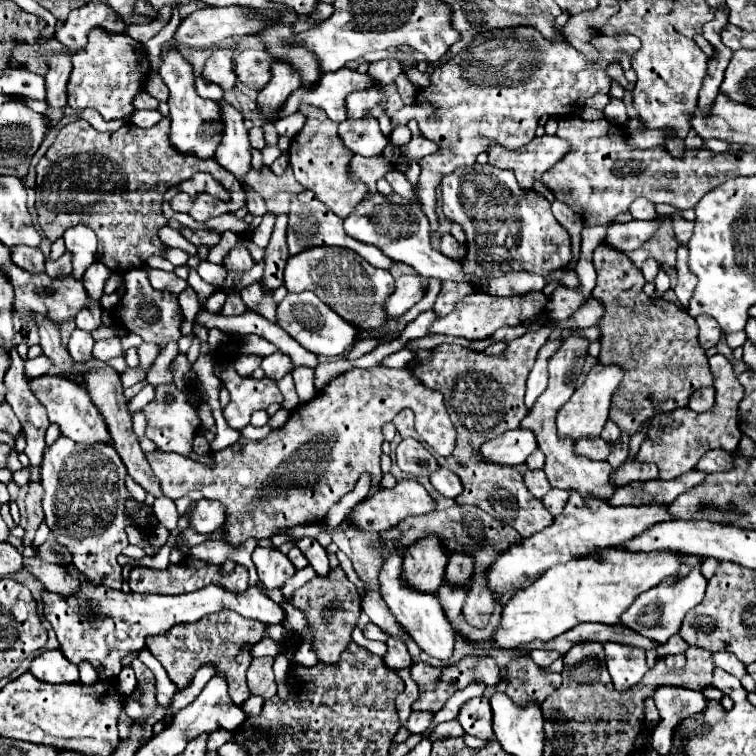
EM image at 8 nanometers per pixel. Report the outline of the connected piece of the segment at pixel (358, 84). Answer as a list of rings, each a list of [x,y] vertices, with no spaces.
[[[341,68],[331,74],[323,74],[321,80],[325,80],[325,82],[315,84],[315,88],[295,90],[287,98],[283,108],[277,112],[277,116],[283,118],[289,114],[295,114],[295,110],[299,110],[299,104],[313,104],[313,106],[323,108],[332,121],[340,123],[348,119],[345,102],[347,94],[375,84],[366,73],[363,74],[363,78],[361,76],[357,78],[355,70],[347,70],[347,68]]]

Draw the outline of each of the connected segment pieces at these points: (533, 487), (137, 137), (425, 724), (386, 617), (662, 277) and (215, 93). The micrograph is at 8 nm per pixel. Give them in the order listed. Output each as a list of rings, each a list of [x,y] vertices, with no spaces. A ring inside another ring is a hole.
[[[527,470],[525,476],[523,476],[523,480],[525,480],[529,492],[535,498],[543,498],[551,490],[551,484],[549,484],[549,480],[547,480],[547,476],[545,476],[543,470],[533,470],[533,472]]]
[[[163,118],[151,128],[137,128],[135,124],[127,122],[117,132],[97,132],[85,120],[63,126],[53,146],[35,166],[35,208],[43,234],[55,242],[67,228],[75,224],[89,226],[99,238],[97,260],[103,262],[111,272],[139,268],[149,256],[159,254],[165,244],[161,244],[157,230],[167,224],[161,214],[161,194],[169,186],[181,184],[195,172],[205,170],[203,160],[197,156],[183,156],[183,152],[175,152],[167,136],[169,118]],[[127,150],[133,150],[133,156]],[[95,156],[103,156],[107,160],[105,166],[109,166],[105,168],[105,174],[109,176],[103,182],[83,176],[83,162],[95,160]],[[79,192],[91,194],[79,196]]]
[[[411,712],[405,728],[411,734],[423,734],[431,726],[433,718],[435,718],[435,712]]]
[[[367,590],[365,592],[365,596],[361,598],[361,608],[371,618],[371,622],[377,624],[379,628],[383,628],[389,636],[401,636],[407,642],[407,650],[409,650],[409,654],[413,658],[419,656],[419,652],[421,652],[419,646],[403,632],[403,628],[399,628],[399,624],[395,622],[393,614],[389,612],[387,604],[383,602],[383,598],[381,598],[381,594],[377,590]]]
[[[663,268],[659,270],[659,274],[657,274],[657,278],[655,278],[655,288],[657,288],[657,292],[655,292],[655,296],[653,296],[653,298],[661,298],[661,296],[665,294],[665,290],[669,290],[669,288],[671,288],[669,276],[667,276],[667,272],[665,272]]]
[[[201,76],[195,78],[195,88],[202,98],[219,100],[225,94],[223,88],[219,88],[219,84],[206,83]]]

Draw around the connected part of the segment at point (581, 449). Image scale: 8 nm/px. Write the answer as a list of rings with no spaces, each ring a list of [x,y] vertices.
[[[597,436],[593,440],[577,440],[575,450],[577,450],[577,454],[583,454],[591,460],[607,460],[607,456],[611,452],[611,446],[601,436]]]

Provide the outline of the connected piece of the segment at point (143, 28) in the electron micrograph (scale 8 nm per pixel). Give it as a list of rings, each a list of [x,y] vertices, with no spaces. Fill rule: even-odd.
[[[163,6],[156,21],[151,21],[147,24],[129,25],[127,26],[125,33],[144,44],[153,38],[169,22],[171,12],[171,6]]]

